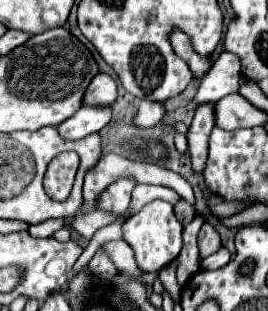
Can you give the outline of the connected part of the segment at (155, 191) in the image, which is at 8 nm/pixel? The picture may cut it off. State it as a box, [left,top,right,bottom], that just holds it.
[130,184,181,212]

